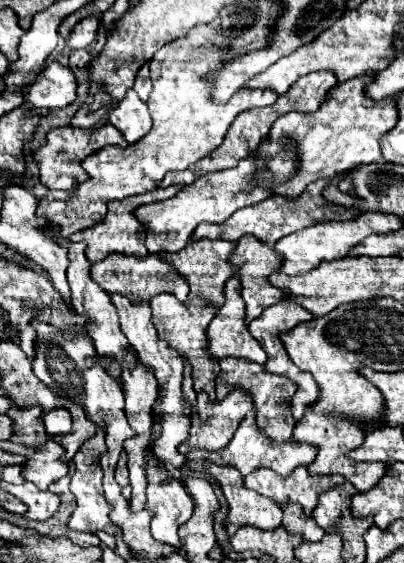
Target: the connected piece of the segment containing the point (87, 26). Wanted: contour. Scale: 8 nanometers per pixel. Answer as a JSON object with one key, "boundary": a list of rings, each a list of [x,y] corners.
{"boundary":[[[87,16],[87,18],[83,18],[83,20],[77,22],[75,28],[71,30],[71,34],[69,34],[69,38],[67,38],[67,44],[69,44],[73,50],[89,46],[89,44],[95,40],[97,28],[99,28],[99,18],[97,18],[97,16]]]}

